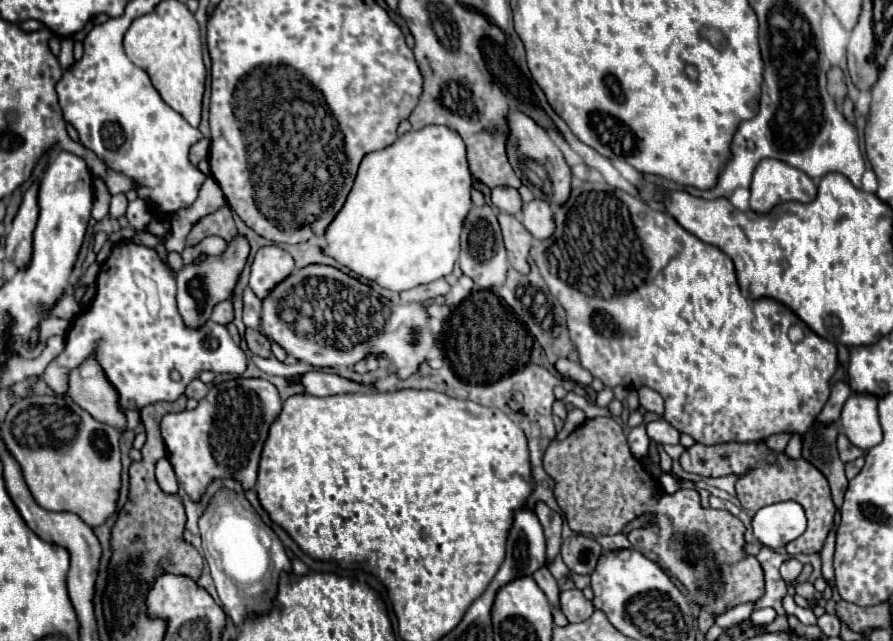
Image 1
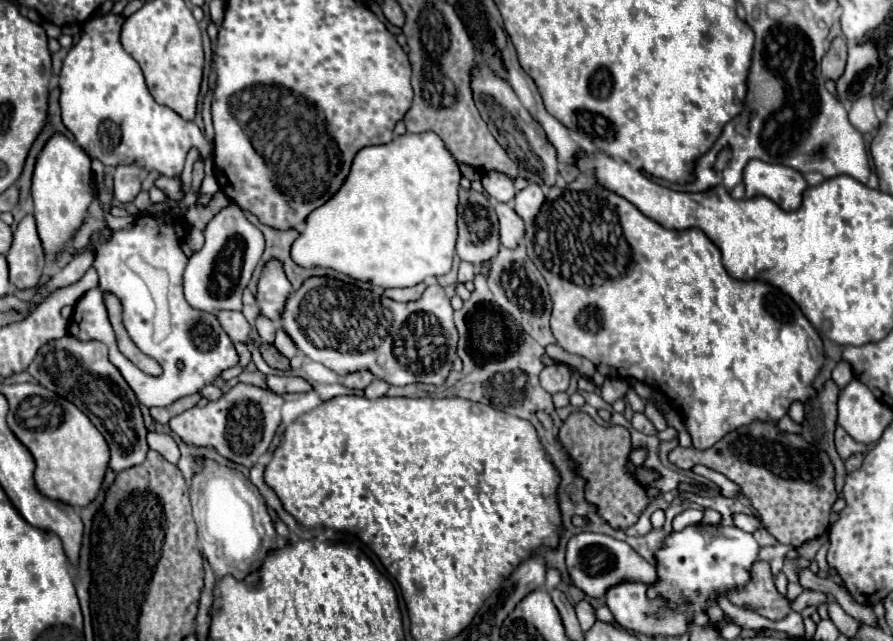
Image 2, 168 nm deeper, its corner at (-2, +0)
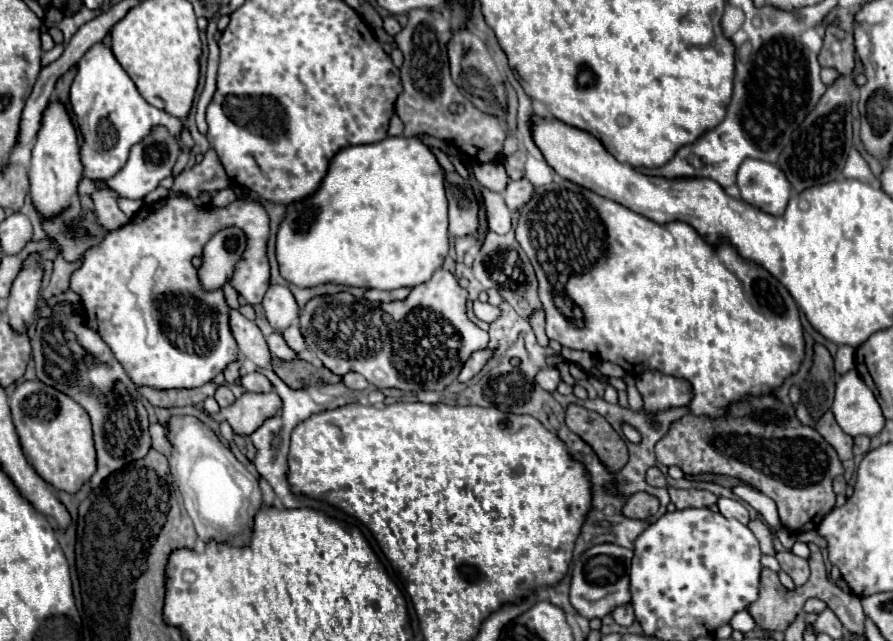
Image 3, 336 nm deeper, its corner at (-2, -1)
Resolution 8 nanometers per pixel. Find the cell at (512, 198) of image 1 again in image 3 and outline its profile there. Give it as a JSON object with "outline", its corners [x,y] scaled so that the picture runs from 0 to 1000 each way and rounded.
{"outline":[[[560,253],[549,256],[533,256],[531,259],[531,278],[551,300],[564,300],[569,290],[569,271]]]}

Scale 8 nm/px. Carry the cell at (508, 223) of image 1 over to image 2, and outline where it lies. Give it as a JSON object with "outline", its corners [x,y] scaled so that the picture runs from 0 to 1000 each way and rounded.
{"outline":[[[558,317],[555,335],[560,345],[560,379],[564,385],[578,385],[578,379],[587,370],[587,345],[578,335],[571,317]]]}

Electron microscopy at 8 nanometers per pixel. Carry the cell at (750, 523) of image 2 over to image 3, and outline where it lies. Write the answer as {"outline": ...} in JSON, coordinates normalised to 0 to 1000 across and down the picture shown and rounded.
{"outline":[[[804,777],[804,796],[806,796],[809,805],[824,808],[824,811],[831,814],[833,821],[840,814],[838,796],[835,796],[826,780],[820,780],[820,777]]]}

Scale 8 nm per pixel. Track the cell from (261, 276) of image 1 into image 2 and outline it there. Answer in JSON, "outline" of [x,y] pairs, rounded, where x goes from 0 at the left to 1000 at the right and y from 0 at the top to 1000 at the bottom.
{"outline":[[[309,404],[300,407],[293,423],[293,432],[289,441],[289,457],[287,457],[293,491],[305,501],[314,501],[325,457],[327,457],[327,445],[318,429],[316,413]]]}

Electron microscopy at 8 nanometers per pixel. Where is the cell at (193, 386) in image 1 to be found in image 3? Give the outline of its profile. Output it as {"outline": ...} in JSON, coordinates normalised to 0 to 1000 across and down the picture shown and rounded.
{"outline":[[[246,602],[246,605],[242,608],[240,621],[242,621],[242,627],[246,630],[246,637],[251,637],[251,633],[258,633],[258,630],[262,627],[262,615],[260,615],[260,608],[258,608],[255,602]]]}

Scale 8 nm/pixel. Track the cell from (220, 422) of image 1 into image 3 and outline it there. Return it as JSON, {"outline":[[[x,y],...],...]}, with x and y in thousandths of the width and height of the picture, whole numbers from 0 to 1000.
{"outline":[[[275,612],[269,621],[264,621],[262,630],[258,630],[255,637],[246,637],[242,646],[231,643],[228,633],[222,637],[226,646],[240,652],[242,658],[255,658],[262,677],[273,680],[278,686],[280,677],[287,674],[287,668],[291,668],[296,655],[300,655],[300,649],[311,646],[311,640],[316,637],[316,624],[309,612],[298,612],[298,615]]]}

